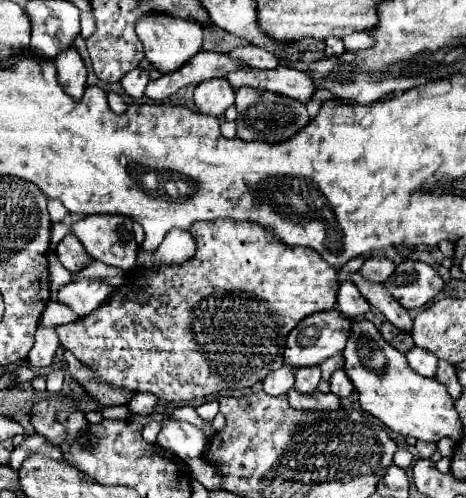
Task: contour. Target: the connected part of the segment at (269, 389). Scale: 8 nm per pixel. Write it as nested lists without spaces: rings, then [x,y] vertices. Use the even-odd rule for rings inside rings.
[[[282,365],[280,369],[268,373],[268,377],[262,381],[262,391],[272,397],[286,395],[292,389],[292,381],[294,381],[294,369]]]

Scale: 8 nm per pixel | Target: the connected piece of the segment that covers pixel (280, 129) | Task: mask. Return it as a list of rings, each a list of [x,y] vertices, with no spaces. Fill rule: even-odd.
[[[240,87],[236,91],[236,103],[234,105],[238,111],[238,117],[236,117],[238,137],[244,141],[268,141],[268,143],[286,141],[288,135],[300,131],[310,121],[304,103],[288,99],[284,95],[252,89],[252,87]]]

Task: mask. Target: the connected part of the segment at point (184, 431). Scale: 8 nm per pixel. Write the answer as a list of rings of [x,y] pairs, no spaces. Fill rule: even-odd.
[[[156,415],[156,421],[162,423],[162,431],[158,435],[160,447],[166,451],[172,451],[180,459],[190,459],[190,457],[200,457],[208,443],[202,431],[190,423],[178,423],[172,421],[164,415]]]

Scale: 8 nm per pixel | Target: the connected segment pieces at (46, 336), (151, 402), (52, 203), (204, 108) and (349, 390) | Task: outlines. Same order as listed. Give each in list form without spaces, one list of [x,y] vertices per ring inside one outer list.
[[[40,329],[36,331],[36,343],[28,353],[28,363],[36,369],[50,367],[54,361],[54,353],[60,347],[60,341],[56,337],[54,329]]]
[[[136,393],[136,395],[130,399],[128,407],[130,407],[130,411],[136,413],[136,415],[152,415],[154,409],[158,407],[158,403],[160,403],[158,397],[152,395],[152,393]]]
[[[48,199],[48,213],[50,213],[52,223],[60,223],[68,215],[68,209],[56,199]]]
[[[208,79],[196,85],[194,103],[200,113],[220,117],[234,103],[234,89],[226,79]]]
[[[342,369],[332,373],[330,387],[332,387],[332,393],[338,395],[338,397],[350,397],[354,393],[354,385],[352,385],[352,381],[346,377],[346,373]]]

